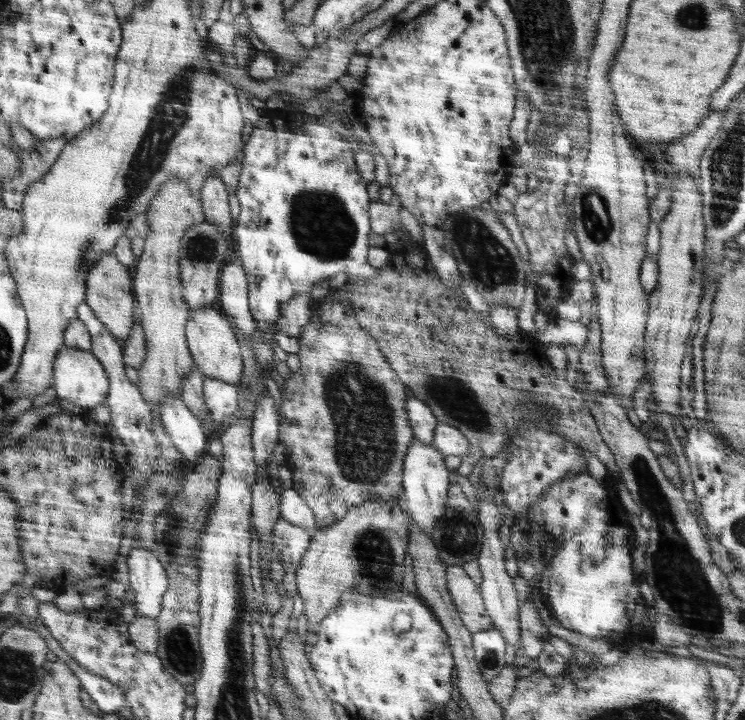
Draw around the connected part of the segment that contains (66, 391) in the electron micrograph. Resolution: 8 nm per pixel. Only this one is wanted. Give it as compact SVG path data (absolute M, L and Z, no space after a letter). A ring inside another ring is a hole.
M64 347L55 366L55 390L60 399L76 406L98 406L106 400L108 390L106 369L91 351Z

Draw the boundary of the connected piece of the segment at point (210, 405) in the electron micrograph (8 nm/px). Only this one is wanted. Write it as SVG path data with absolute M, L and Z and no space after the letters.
M204 377L203 395L209 418L215 422L217 428L223 430L222 426L226 424L226 420L230 420L239 412L238 386L218 378Z

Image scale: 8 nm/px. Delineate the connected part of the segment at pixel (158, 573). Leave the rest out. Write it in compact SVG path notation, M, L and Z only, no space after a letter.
M142 546L132 548L127 556L130 584L134 592L136 616L146 616L157 620L161 603L168 588L166 568L158 561L155 552L144 550Z

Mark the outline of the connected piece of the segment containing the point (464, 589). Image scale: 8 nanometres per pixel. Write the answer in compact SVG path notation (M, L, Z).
M447 567L447 589L456 606L463 625L474 635L493 627L490 616L484 612L484 604L478 586L466 576L462 567Z

